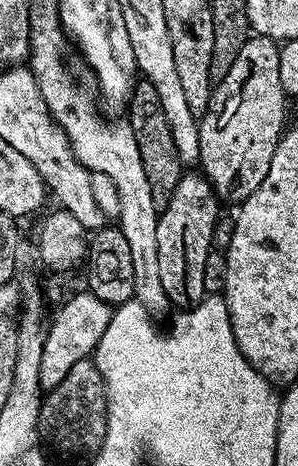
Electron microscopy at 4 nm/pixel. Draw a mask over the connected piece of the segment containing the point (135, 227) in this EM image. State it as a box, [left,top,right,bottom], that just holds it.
[30,20,170,315]

